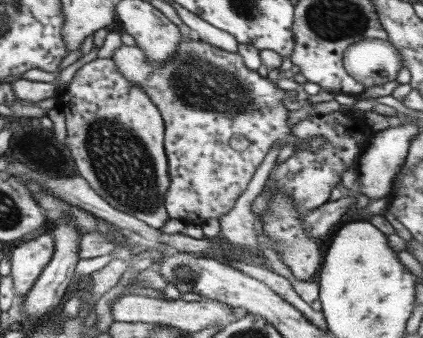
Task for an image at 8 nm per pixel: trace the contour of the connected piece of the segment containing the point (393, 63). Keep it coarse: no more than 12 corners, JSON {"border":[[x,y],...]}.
{"border":[[387,39],[345,50],[345,71],[365,88],[396,80],[404,66]]}

